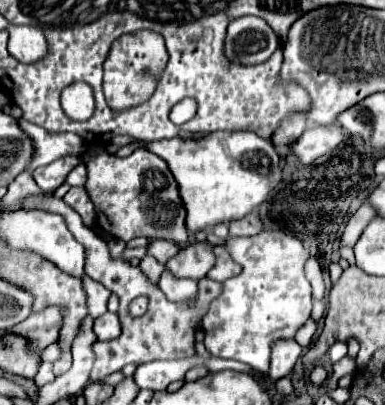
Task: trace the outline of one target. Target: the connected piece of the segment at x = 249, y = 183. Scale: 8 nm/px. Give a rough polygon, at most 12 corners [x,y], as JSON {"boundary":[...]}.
{"boundary":[[252,131],[146,149],[178,181],[192,233],[242,219],[282,181]]}

